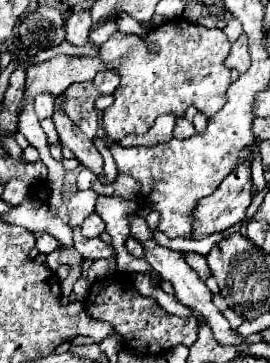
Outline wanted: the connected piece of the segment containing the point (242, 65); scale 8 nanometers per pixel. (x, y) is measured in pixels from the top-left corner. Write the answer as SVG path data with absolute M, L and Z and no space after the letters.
M242 34L232 46L234 46L234 50L232 50L230 58L226 58L226 64L228 64L228 68L238 70L242 74L242 72L246 72L250 68L250 52L248 52L246 34Z

